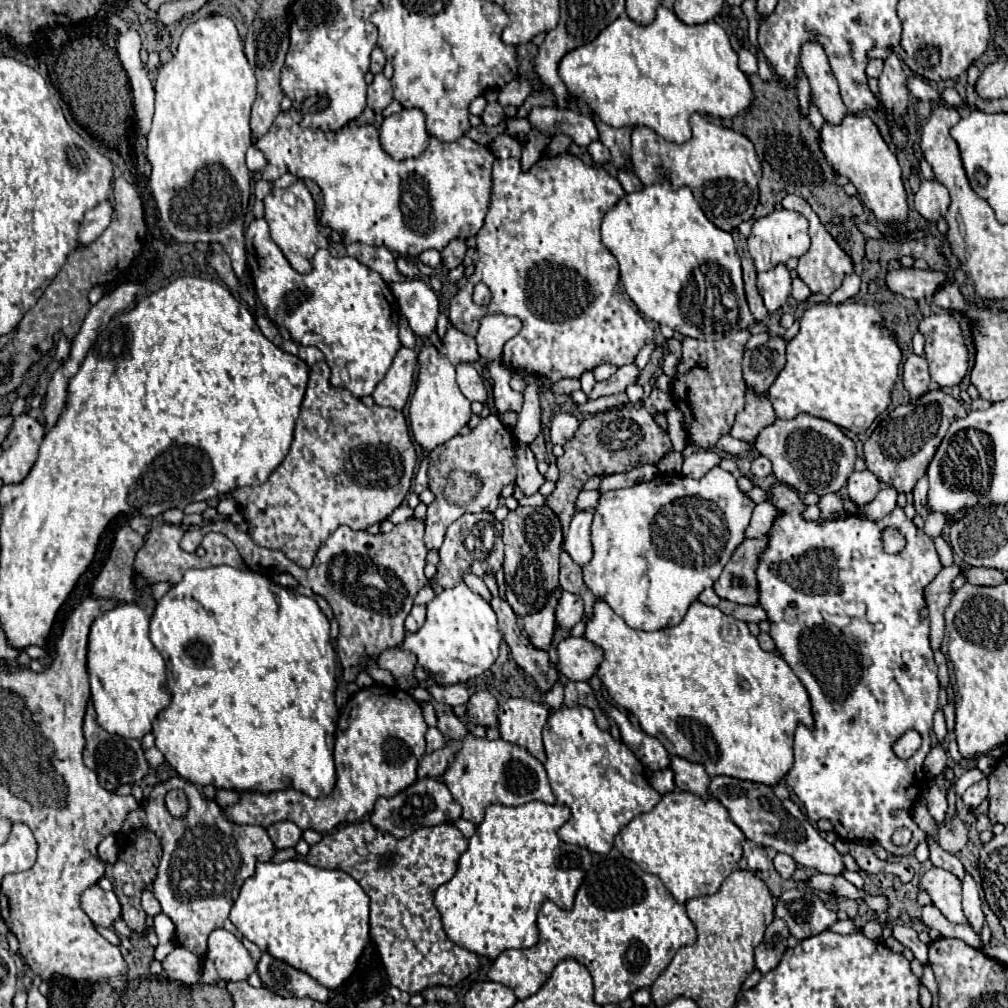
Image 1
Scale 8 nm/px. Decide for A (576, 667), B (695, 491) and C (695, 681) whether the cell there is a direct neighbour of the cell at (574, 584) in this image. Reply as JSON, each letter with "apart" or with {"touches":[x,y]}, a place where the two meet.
{"A":"apart","B":{"touches":[586,584]},"C":{"touches":[592,609]}}

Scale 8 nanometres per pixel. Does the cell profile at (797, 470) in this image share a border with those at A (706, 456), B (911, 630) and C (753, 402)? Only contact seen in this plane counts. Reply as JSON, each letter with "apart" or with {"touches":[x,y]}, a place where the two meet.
{"A":"apart","B":{"touches":[789,486]},"C":{"touches":[763,429]}}

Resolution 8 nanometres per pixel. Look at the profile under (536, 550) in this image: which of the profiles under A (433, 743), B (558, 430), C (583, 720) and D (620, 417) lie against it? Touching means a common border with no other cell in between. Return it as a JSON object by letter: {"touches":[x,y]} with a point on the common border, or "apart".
{"A":"apart","B":"apart","C":"apart","D":{"touches":[557,518]}}

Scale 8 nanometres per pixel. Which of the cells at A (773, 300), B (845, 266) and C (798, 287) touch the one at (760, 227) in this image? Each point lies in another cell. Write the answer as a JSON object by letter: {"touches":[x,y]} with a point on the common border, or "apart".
{"A":{"touches":[771,267]},"B":{"touches":[808,228]},"C":"apart"}

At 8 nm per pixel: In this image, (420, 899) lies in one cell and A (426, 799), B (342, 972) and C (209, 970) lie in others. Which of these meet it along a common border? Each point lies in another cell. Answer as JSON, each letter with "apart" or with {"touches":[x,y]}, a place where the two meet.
{"A":{"touches":[407,835]},"B":{"touches":[356,881]},"C":"apart"}

